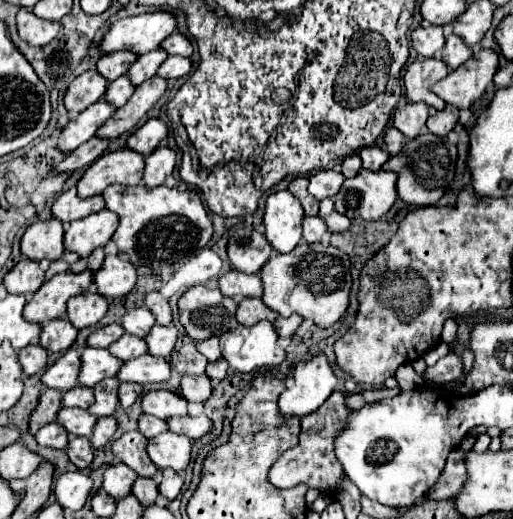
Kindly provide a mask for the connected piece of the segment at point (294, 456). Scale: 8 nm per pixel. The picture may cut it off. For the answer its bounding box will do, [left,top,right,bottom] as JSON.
[267,390,349,496]

